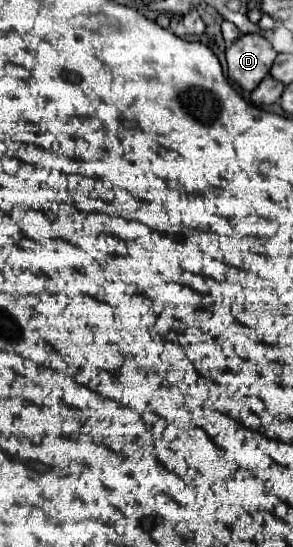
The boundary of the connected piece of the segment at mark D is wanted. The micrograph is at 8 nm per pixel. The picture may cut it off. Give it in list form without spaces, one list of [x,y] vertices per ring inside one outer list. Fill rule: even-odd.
[[[242,35],[226,49],[228,77],[250,93],[270,73],[274,59],[276,51],[266,37]]]

